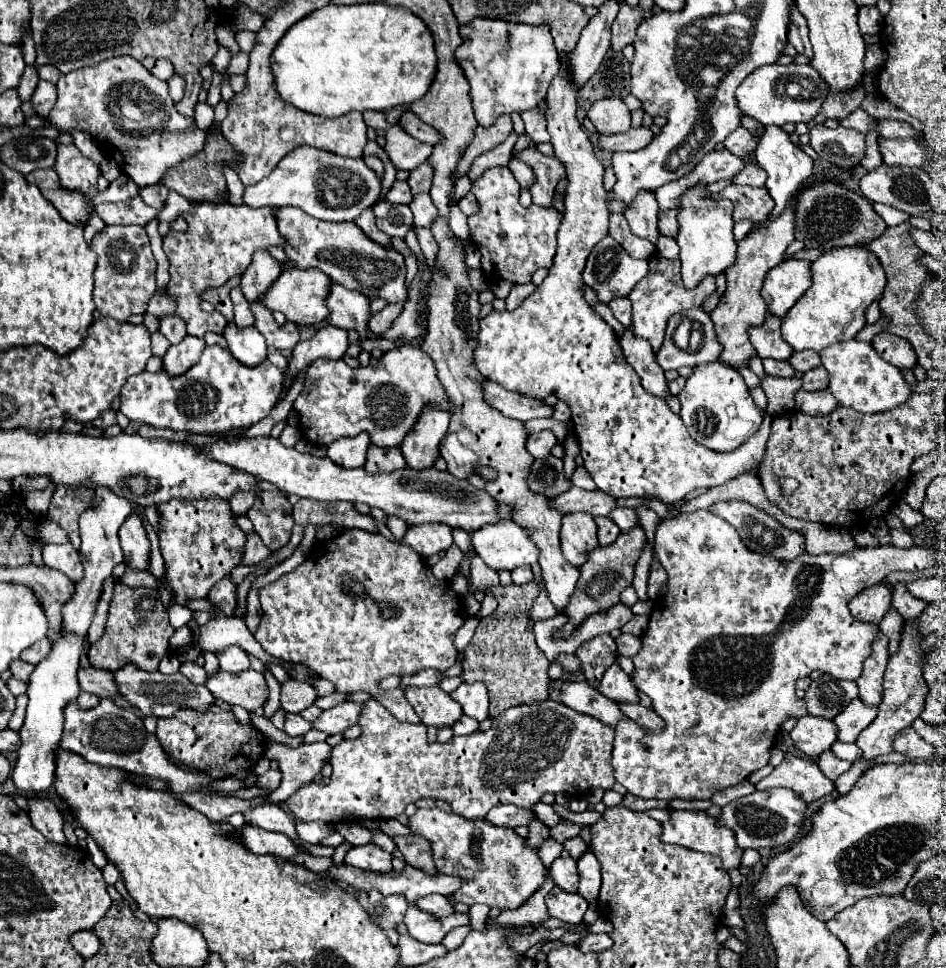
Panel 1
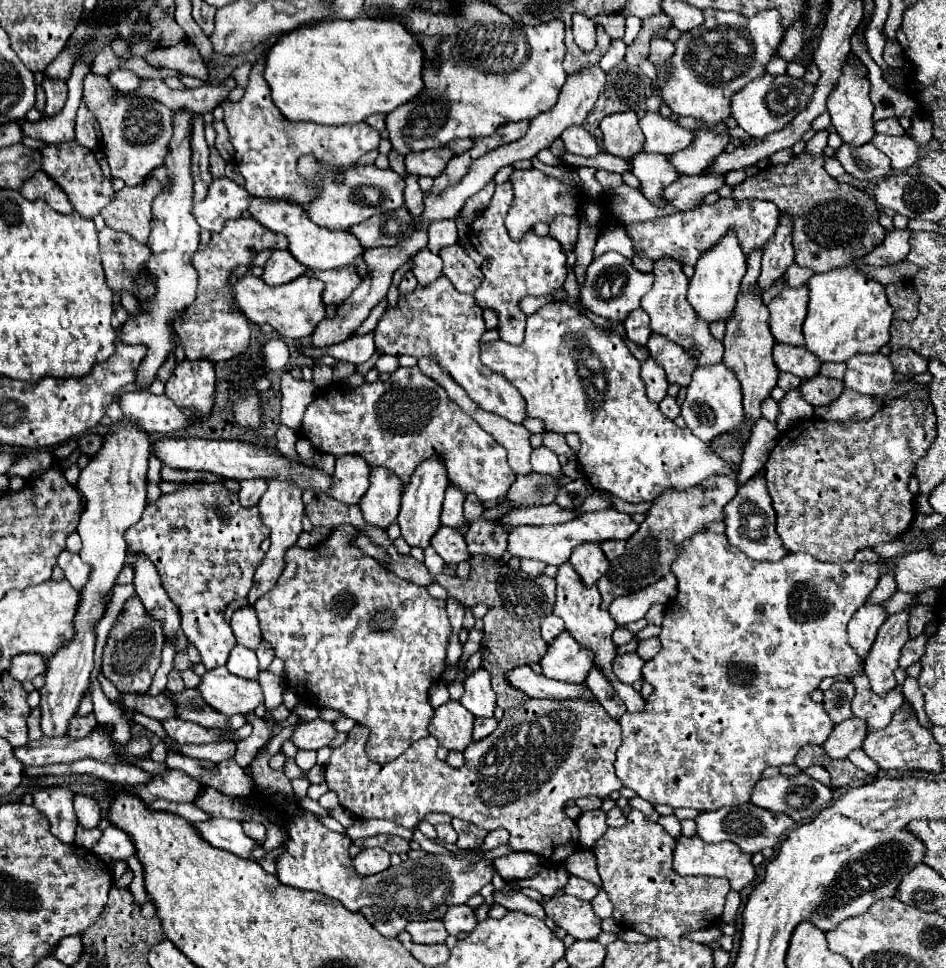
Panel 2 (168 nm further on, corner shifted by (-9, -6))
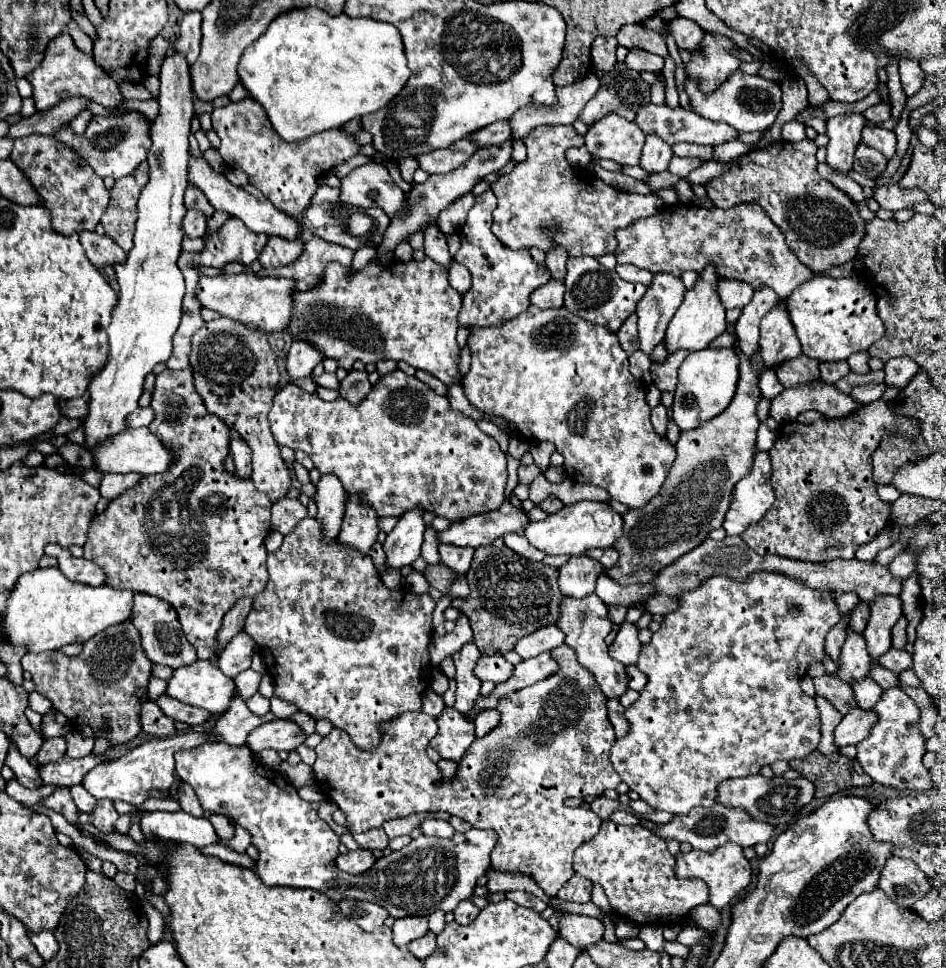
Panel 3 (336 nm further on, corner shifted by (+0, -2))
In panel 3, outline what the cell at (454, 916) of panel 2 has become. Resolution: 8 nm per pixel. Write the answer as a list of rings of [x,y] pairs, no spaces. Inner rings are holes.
[[[462,900],[462,904],[458,904],[458,908],[454,910],[454,916],[456,916],[456,922],[458,924],[470,924],[476,920],[480,908],[472,904],[472,900]]]

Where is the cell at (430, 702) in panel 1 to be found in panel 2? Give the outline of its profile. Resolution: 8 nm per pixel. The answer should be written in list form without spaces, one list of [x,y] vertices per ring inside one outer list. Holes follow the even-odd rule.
[[[449,700],[447,704],[435,708],[429,722],[429,734],[435,736],[439,746],[445,746],[447,750],[465,750],[465,746],[471,742],[473,720],[475,716],[471,716],[467,708]]]

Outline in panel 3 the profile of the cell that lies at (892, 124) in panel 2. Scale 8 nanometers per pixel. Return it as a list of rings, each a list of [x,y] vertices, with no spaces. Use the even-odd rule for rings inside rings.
[[[878,102],[878,104],[869,107],[863,115],[874,123],[882,123],[890,118],[890,104]]]

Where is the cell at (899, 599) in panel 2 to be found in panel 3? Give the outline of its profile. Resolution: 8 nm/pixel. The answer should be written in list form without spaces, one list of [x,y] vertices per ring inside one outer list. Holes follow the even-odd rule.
[[[862,602],[862,604],[856,606],[854,612],[850,614],[850,628],[852,628],[854,632],[862,634],[864,628],[866,628],[868,616],[870,616],[870,604],[868,604],[868,602]]]

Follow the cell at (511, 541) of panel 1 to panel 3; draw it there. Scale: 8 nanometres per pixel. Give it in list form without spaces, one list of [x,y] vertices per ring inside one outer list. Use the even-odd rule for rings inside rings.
[[[584,500],[572,506],[564,506],[560,512],[550,514],[542,522],[528,524],[524,534],[528,536],[530,544],[542,548],[546,554],[578,556],[590,548],[610,548],[616,542],[616,538],[622,534],[622,516],[612,512],[606,502]]]

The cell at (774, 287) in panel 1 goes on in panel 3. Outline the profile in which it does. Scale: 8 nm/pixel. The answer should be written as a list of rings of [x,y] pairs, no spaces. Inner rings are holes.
[[[782,302],[778,304],[778,308],[774,308],[774,312],[768,312],[762,318],[760,356],[766,370],[772,370],[786,360],[800,356],[800,340],[796,338],[790,318],[786,316],[786,308],[782,308]]]

